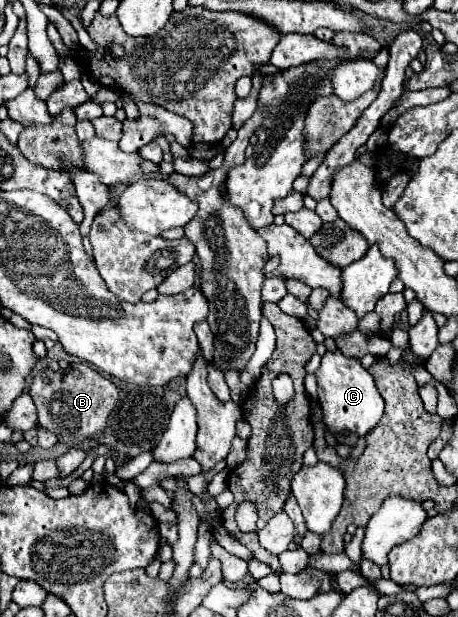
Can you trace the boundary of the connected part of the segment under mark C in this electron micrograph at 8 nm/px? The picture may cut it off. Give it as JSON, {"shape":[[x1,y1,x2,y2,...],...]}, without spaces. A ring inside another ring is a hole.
{"shape":[[340,349,324,353,320,369,314,373,318,381,318,401,324,413,324,423,332,433,350,431,366,435,384,413,384,399,380,397,372,375,362,367,360,359,346,357]]}

